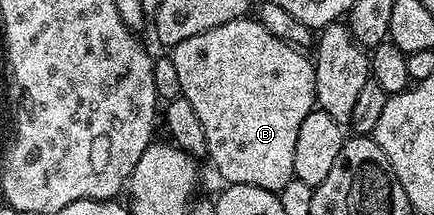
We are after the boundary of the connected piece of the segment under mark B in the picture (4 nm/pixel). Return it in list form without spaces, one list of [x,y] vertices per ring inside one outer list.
[[[244,18],[225,22],[225,26],[213,26],[213,30],[205,30],[201,34],[193,34],[193,38],[185,38],[185,42],[174,45],[169,55],[173,66],[177,66],[177,78],[181,82],[184,98],[197,110],[197,118],[201,118],[201,126],[205,130],[207,156],[215,163],[219,176],[227,184],[244,184],[245,186],[261,186],[261,190],[269,190],[278,194],[294,177],[293,150],[297,146],[297,130],[301,130],[301,122],[316,107],[315,103],[315,65],[306,51],[286,44],[281,38],[269,34],[265,26],[255,18]]]

